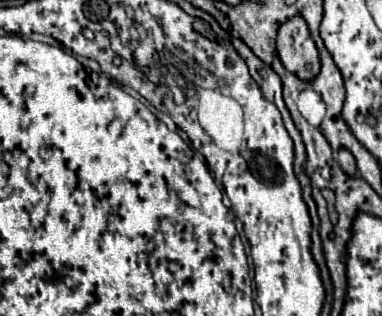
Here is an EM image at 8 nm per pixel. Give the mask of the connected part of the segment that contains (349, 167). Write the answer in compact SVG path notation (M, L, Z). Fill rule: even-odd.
M339 149L339 151L337 151L337 161L339 161L341 169L343 169L347 175L355 175L355 171L357 171L355 159L353 159L353 155L351 155L347 149Z

